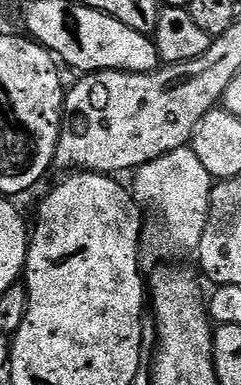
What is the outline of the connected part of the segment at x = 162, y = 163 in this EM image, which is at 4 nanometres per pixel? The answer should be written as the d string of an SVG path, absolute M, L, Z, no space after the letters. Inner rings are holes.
M190 146L163 154L146 165L136 168L131 191L136 203L145 209L155 224L150 224L149 235L163 242L167 251L191 251L199 246L211 208L211 195L215 180L198 160Z

